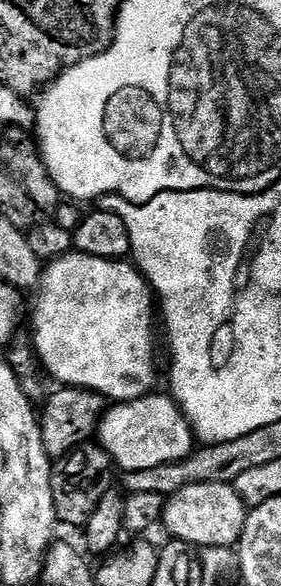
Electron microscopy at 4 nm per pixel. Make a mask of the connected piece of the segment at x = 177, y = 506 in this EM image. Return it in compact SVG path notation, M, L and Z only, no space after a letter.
M195 484L166 499L161 524L176 541L189 543L196 548L229 548L238 543L247 515L247 507L237 496L234 485Z

